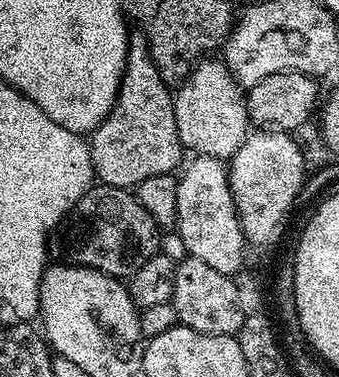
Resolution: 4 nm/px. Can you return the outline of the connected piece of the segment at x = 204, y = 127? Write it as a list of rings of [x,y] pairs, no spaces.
[[[209,59],[199,62],[190,72],[190,78],[177,88],[174,95],[176,129],[187,152],[229,161],[246,140],[252,123],[246,109],[247,96],[225,62]]]

